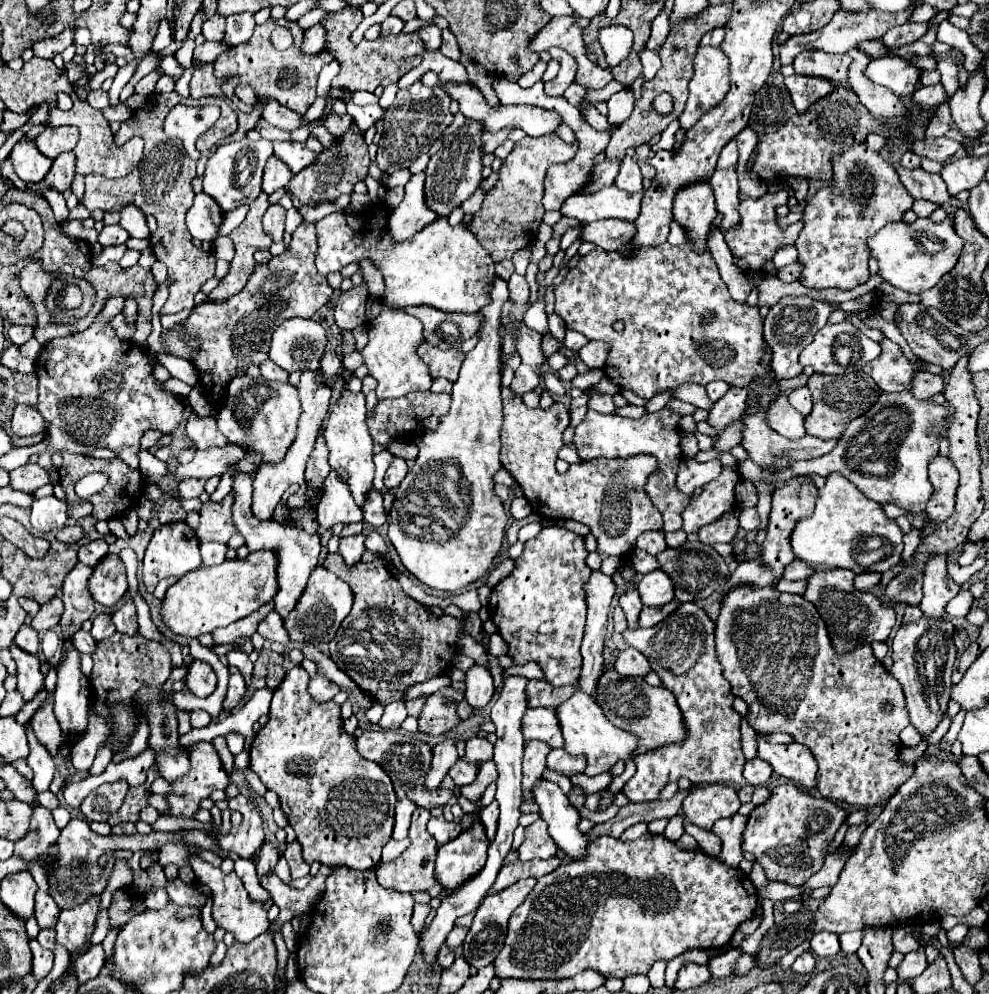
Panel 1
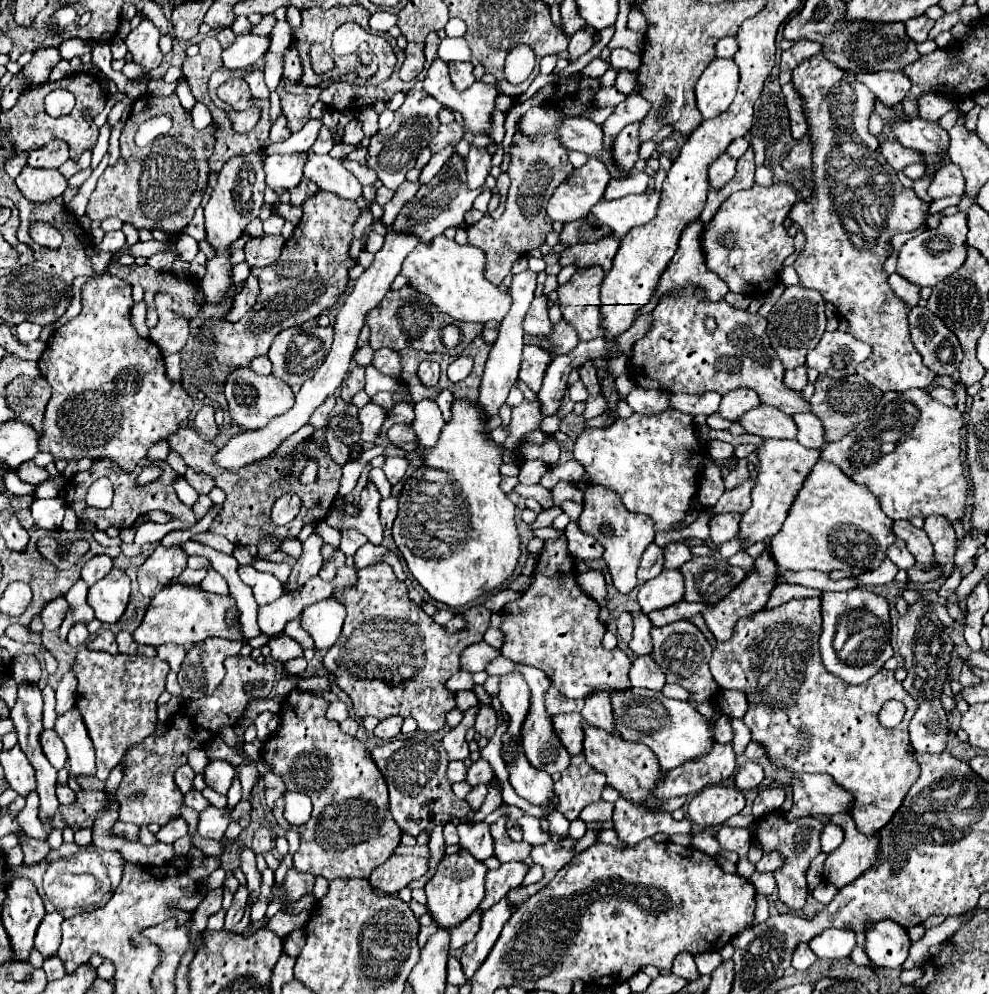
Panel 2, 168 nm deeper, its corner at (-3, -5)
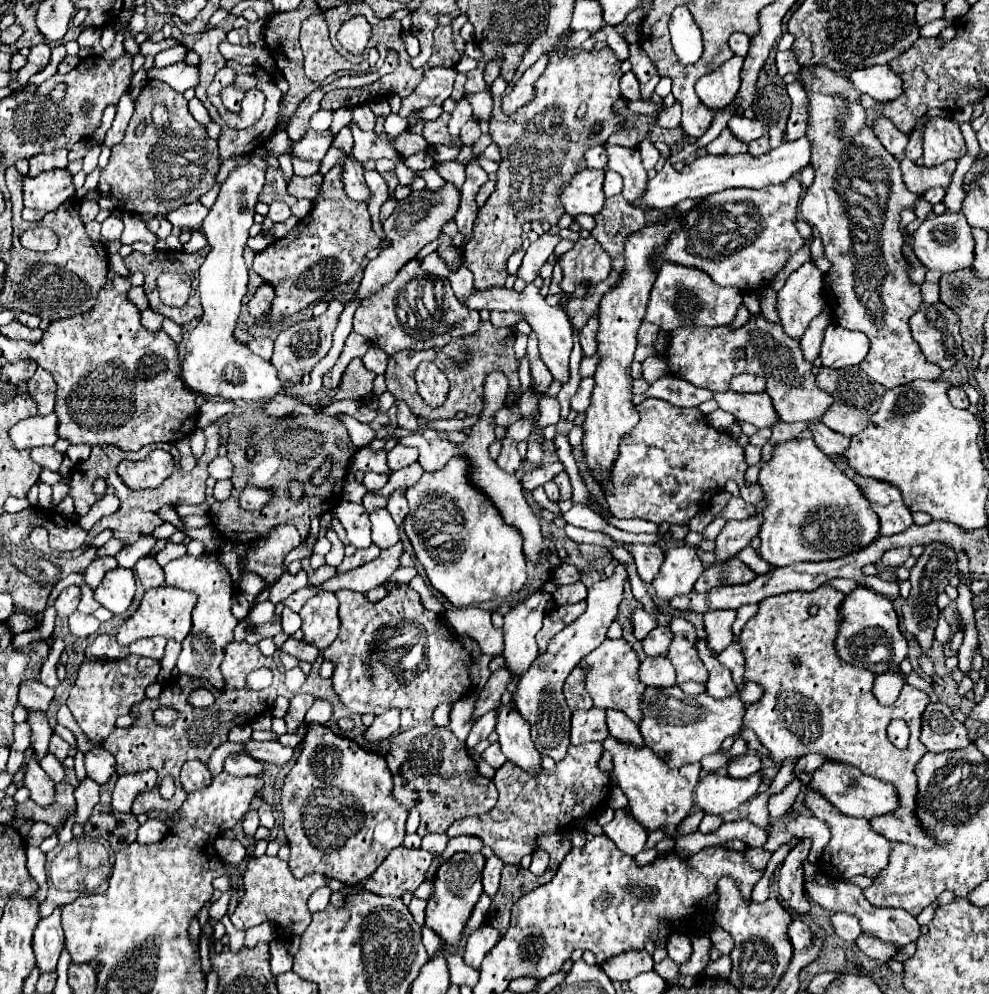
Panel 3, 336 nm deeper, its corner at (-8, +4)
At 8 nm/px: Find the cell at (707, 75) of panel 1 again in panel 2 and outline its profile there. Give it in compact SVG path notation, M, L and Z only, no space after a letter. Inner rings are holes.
M713 59L697 81L697 109L703 119L721 115L735 99L739 83L739 69L733 59Z

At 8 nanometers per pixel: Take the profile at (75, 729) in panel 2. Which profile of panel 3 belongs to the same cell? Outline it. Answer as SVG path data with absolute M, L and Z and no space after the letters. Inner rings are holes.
M94 748L84 754L86 760L86 774L92 778L96 784L106 784L110 776L114 774L114 758L112 754L104 752L102 748Z

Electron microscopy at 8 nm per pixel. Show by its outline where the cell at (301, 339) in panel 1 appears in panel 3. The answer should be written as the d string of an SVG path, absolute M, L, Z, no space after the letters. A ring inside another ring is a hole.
M330 300L328 310L322 316L302 320L278 334L270 362L278 370L278 378L282 382L294 382L294 384L302 382L302 378L306 374L310 374L310 370L316 366L316 362L320 362L326 356L326 352L332 348L332 334L334 334L334 328L338 324L338 316L342 310L344 310L344 304L340 300Z

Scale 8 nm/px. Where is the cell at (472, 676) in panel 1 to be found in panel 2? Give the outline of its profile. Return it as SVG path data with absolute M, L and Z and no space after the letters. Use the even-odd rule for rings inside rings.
M479 703L477 705L477 717L475 717L475 731L481 737L489 739L495 729L497 729L497 715L495 715L493 707L489 707L485 703Z

